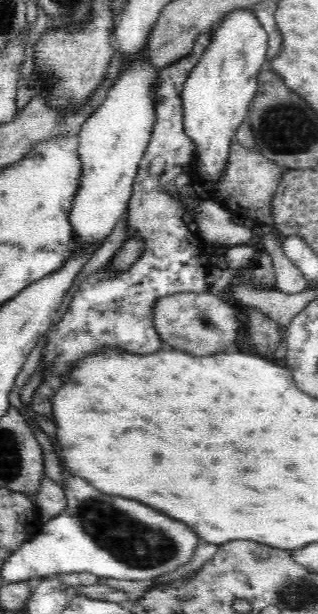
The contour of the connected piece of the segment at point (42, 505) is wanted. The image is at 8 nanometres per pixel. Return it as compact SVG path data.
M49 477L41 478L41 488L31 497L42 521L51 521L67 508L67 498L63 487Z

